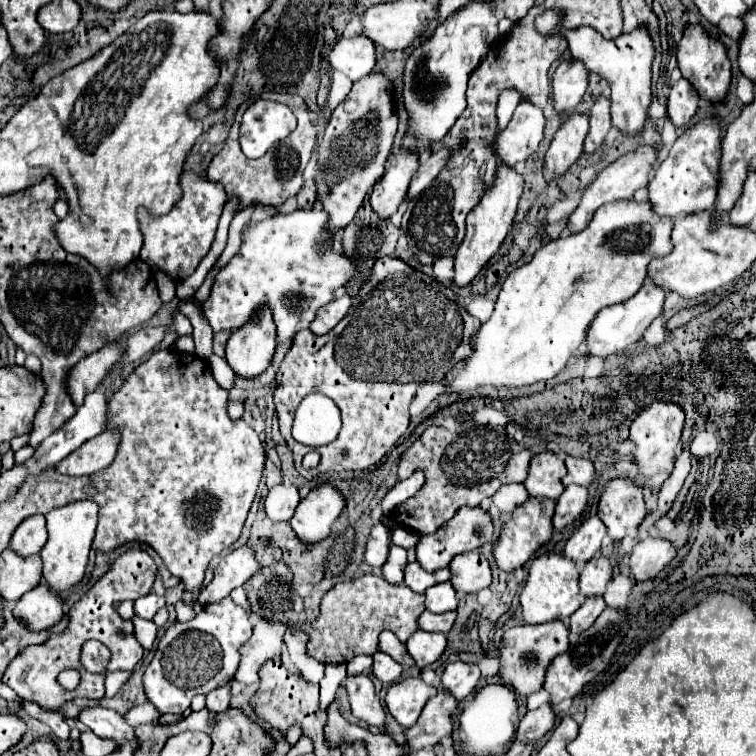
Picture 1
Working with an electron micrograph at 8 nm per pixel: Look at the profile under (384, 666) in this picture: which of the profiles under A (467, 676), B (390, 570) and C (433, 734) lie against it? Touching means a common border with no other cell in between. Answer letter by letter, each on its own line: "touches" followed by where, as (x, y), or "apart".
A: apart
B: apart
C: apart

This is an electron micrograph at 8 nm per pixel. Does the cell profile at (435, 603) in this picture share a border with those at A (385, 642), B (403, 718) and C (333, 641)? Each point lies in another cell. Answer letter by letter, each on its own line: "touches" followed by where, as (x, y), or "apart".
A: apart
B: apart
C: touches (424, 601)

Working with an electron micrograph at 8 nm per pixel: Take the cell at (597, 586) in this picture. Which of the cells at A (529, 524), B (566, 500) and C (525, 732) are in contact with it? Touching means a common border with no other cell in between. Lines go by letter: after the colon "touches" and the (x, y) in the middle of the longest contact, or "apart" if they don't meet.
A: apart
B: apart
C: apart

